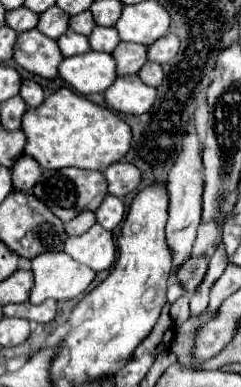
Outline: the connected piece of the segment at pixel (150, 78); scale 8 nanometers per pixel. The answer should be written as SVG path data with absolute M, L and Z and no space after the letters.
M150 61L138 71L138 75L140 75L140 79L142 79L146 85L150 85L150 87L158 87L158 85L162 83L162 77L164 77L162 67L160 67L158 63L150 63Z

